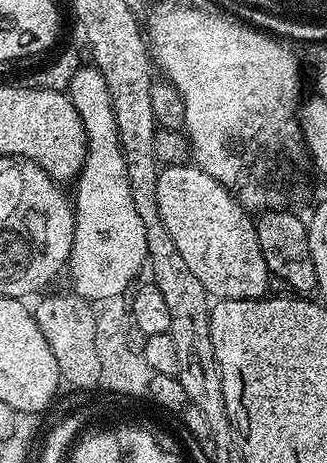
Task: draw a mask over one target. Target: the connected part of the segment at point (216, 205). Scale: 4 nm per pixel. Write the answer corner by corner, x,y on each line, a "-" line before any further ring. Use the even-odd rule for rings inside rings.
196,165
183,167
161,167
158,173
159,217
167,227
167,233
175,241
180,255
187,261
188,268
195,273
214,300
218,299
264,299
271,284
267,261
263,261
263,249
259,249
256,222
215,177
203,173

